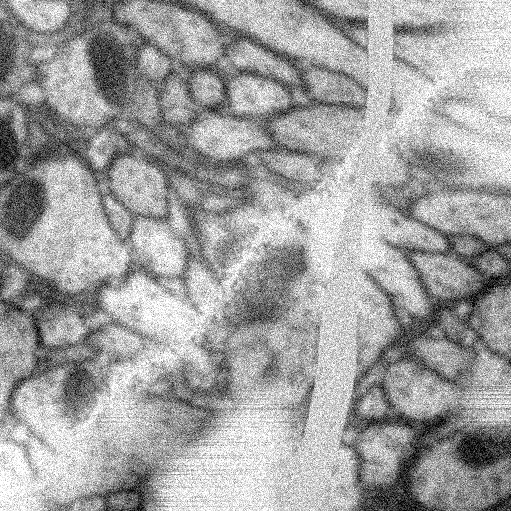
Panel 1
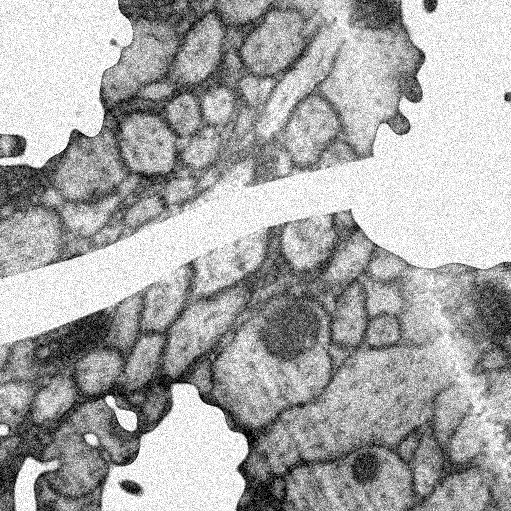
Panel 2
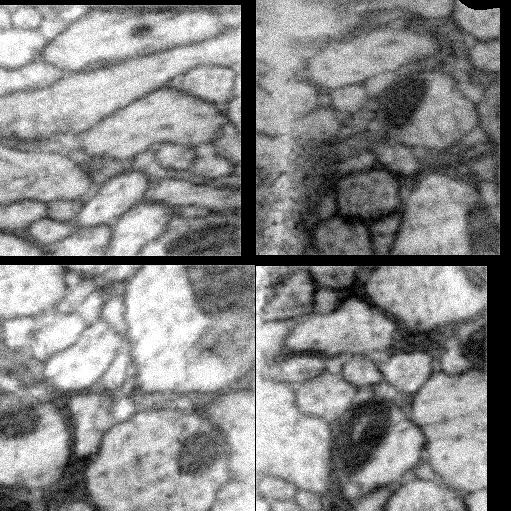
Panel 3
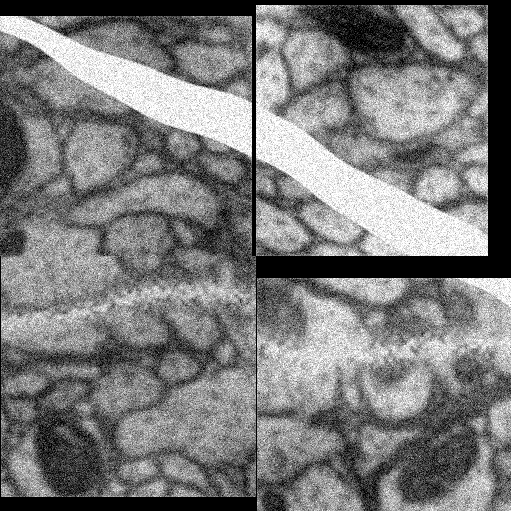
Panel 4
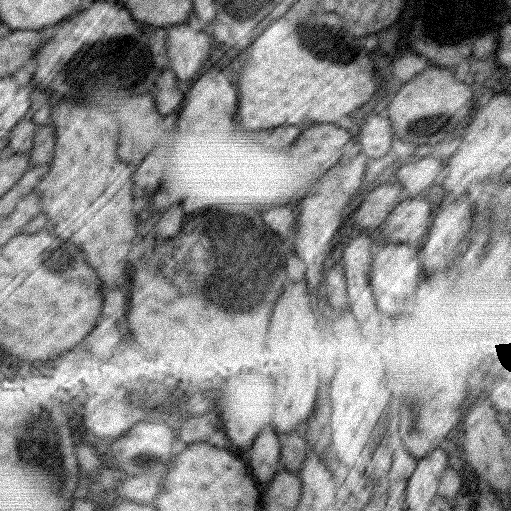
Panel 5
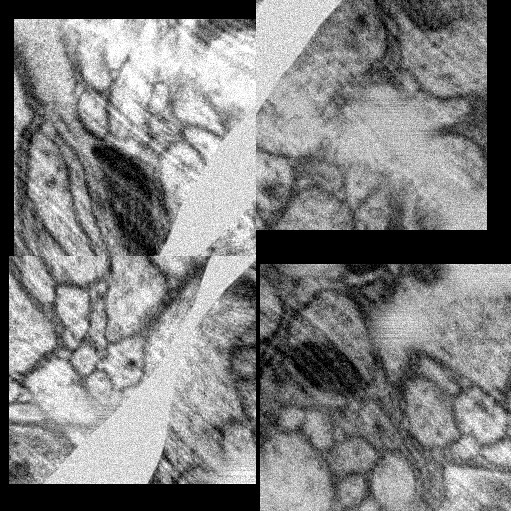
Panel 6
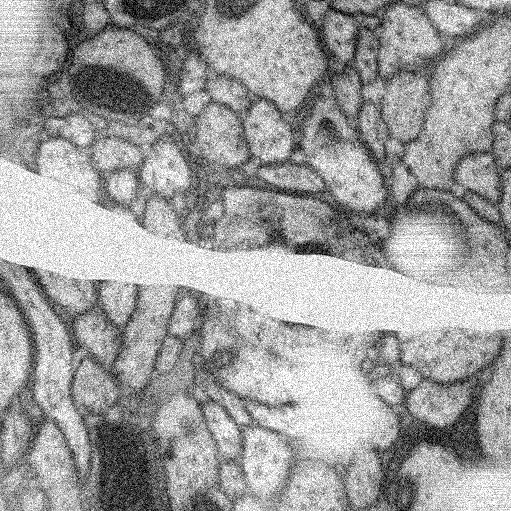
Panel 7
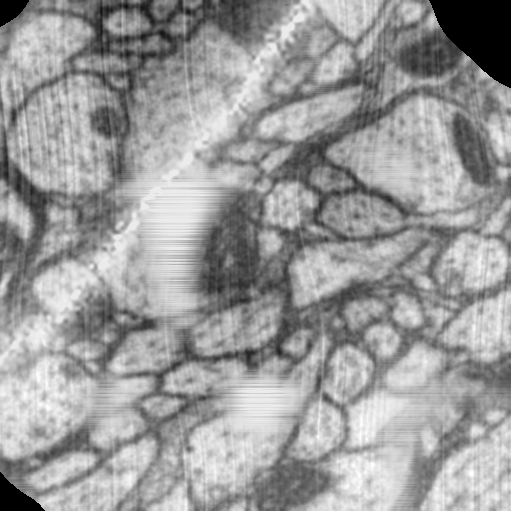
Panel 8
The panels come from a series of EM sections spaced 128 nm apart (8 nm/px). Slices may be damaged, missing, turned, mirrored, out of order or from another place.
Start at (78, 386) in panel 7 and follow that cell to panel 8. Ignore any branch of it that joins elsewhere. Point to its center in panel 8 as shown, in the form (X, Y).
(322, 427)

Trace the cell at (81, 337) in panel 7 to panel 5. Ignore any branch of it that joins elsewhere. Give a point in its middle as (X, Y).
(449, 227)

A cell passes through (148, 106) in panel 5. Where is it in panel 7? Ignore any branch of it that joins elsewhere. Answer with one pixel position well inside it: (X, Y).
(406, 101)

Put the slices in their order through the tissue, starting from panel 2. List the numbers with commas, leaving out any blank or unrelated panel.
2, 4, 8, 5, 3, 1, 6, 7

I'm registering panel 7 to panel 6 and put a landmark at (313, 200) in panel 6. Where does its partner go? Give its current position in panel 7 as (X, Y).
(310, 471)

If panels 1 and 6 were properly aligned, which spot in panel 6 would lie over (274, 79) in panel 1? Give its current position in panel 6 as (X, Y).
(100, 60)

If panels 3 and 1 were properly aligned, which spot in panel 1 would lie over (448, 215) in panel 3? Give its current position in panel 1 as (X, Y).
(60, 185)

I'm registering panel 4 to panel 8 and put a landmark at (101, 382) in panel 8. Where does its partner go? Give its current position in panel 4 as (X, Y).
(441, 286)

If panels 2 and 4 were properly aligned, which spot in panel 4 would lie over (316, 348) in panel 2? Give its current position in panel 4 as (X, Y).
(243, 331)

